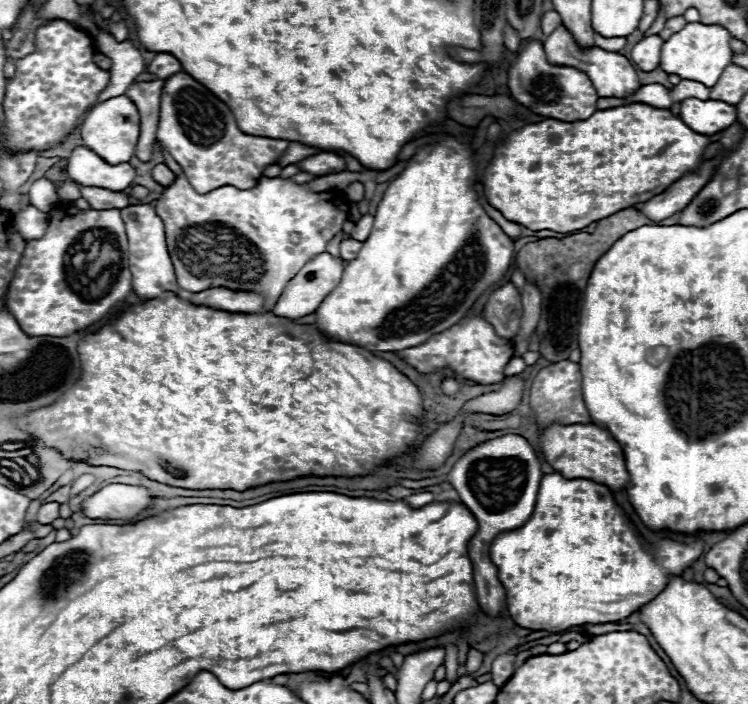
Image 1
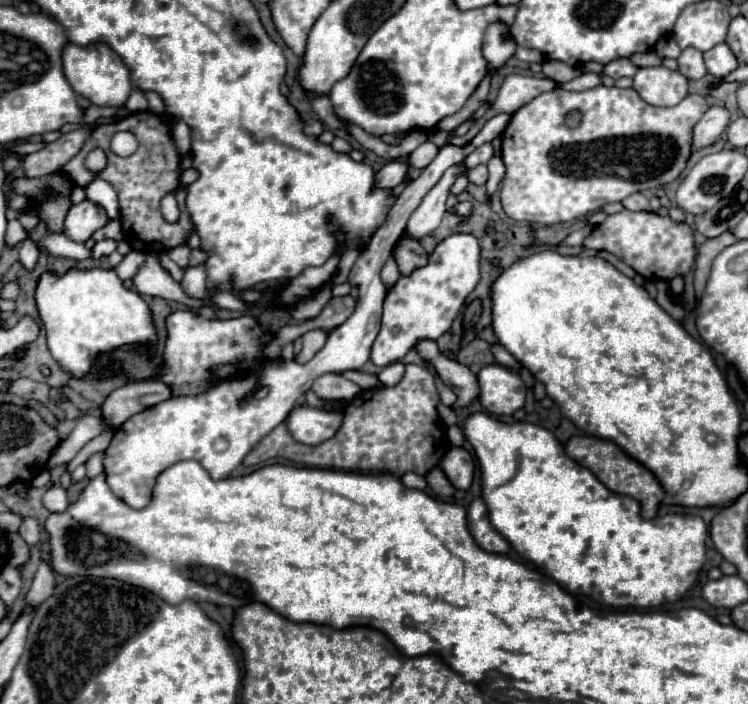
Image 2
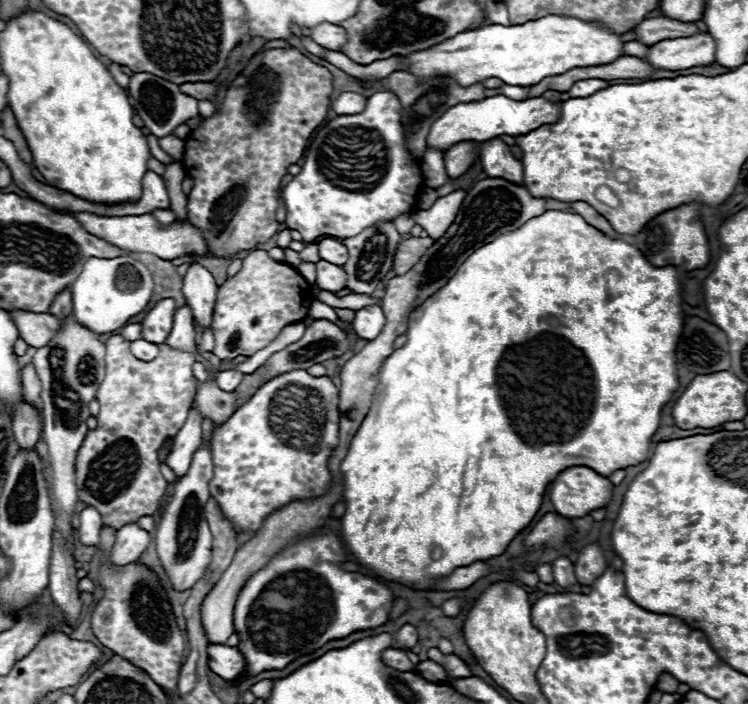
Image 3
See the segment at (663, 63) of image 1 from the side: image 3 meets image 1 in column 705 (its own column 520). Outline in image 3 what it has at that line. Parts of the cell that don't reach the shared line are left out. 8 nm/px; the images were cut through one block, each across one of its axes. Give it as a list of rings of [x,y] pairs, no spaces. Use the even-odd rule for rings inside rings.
[[[544,16],[538,20],[528,20],[524,24],[488,24],[476,30],[464,30],[426,50],[418,50],[406,56],[398,54],[398,58],[404,60],[406,72],[414,74],[418,82],[446,76],[466,88],[494,76],[504,84],[532,86],[546,76],[564,74],[566,70],[578,66],[614,62],[614,58],[622,56],[622,46],[624,42],[620,36],[606,28],[598,28],[578,18]]]

